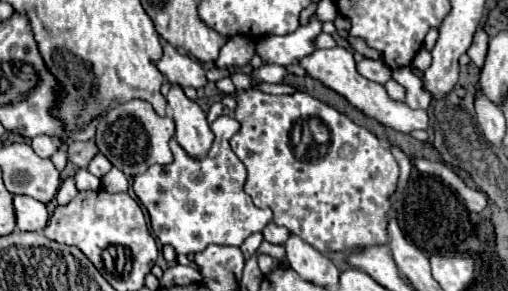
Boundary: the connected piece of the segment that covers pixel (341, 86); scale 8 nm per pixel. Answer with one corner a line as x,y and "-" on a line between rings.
332,47
332,49
316,49
316,53
312,53
312,57
304,57
304,61
298,61
298,65
316,81
320,81
322,85
330,87
332,91
340,93
350,105
354,105
358,111
362,111
366,117
376,119
378,123
394,129
394,131
402,131
402,133
410,133
414,129
426,129
428,127
428,113
420,111
420,109
410,109
406,103
396,103
390,101
386,89
380,83
368,81
364,79
358,71
356,71
356,63
354,57
348,49
344,47

